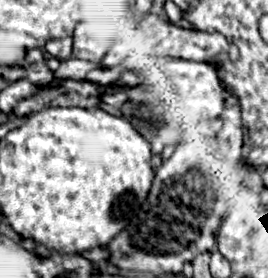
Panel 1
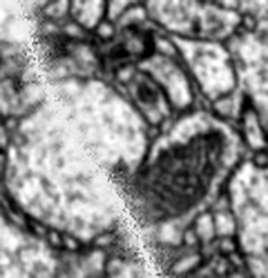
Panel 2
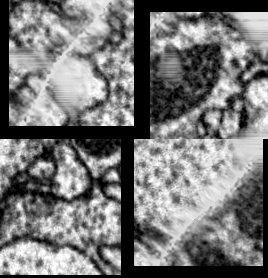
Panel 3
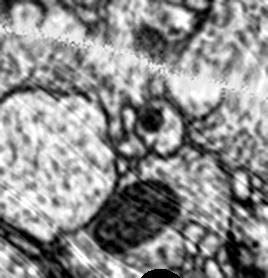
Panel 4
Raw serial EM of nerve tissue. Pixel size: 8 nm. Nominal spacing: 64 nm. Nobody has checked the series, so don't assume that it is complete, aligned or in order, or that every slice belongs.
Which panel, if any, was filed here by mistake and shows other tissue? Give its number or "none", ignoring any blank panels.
none

